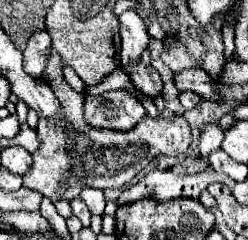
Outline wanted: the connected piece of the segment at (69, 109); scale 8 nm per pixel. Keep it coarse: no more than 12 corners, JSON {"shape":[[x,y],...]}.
{"shape":[[55,49],[43,79],[61,103],[39,117],[23,187],[53,203],[119,189],[191,145],[185,117],[91,127]]}

